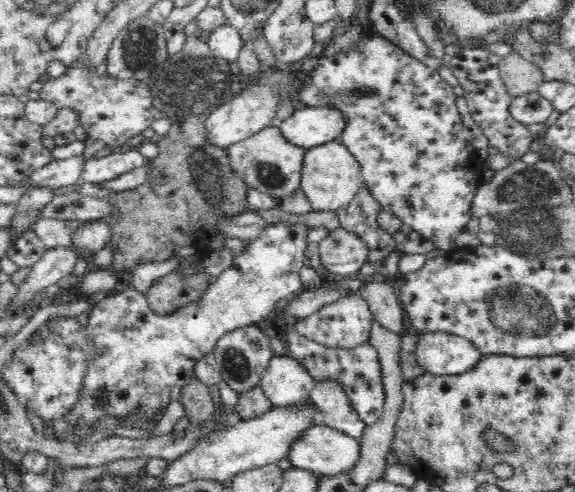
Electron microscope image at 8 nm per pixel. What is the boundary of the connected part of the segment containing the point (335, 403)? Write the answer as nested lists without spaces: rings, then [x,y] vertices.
[[[332,379],[315,381],[310,397],[319,409],[320,423],[355,439],[362,437],[366,424],[359,418],[339,382],[332,382]]]

